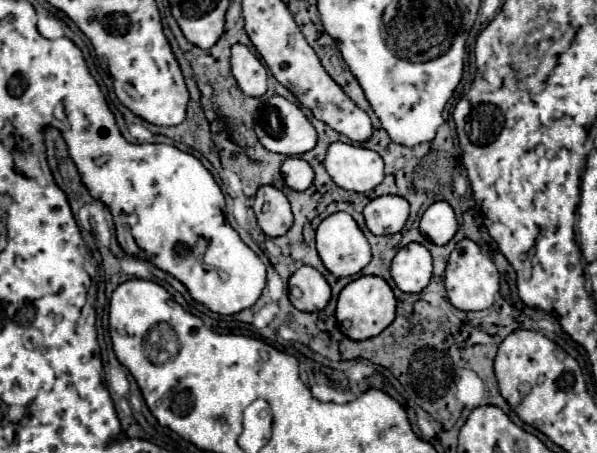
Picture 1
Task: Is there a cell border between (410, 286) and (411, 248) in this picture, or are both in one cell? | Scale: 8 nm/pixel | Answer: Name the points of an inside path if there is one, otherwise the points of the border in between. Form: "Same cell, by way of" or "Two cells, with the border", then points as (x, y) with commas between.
Same cell, by way of (410, 267)

